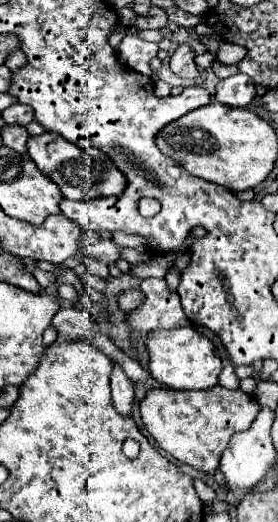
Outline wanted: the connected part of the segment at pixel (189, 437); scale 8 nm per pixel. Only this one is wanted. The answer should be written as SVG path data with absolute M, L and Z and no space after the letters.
M221 385L211 387L211 391L149 389L141 401L141 419L161 449L197 471L213 473L231 435L247 431L259 409L259 403L251 395L239 389L229 391Z

